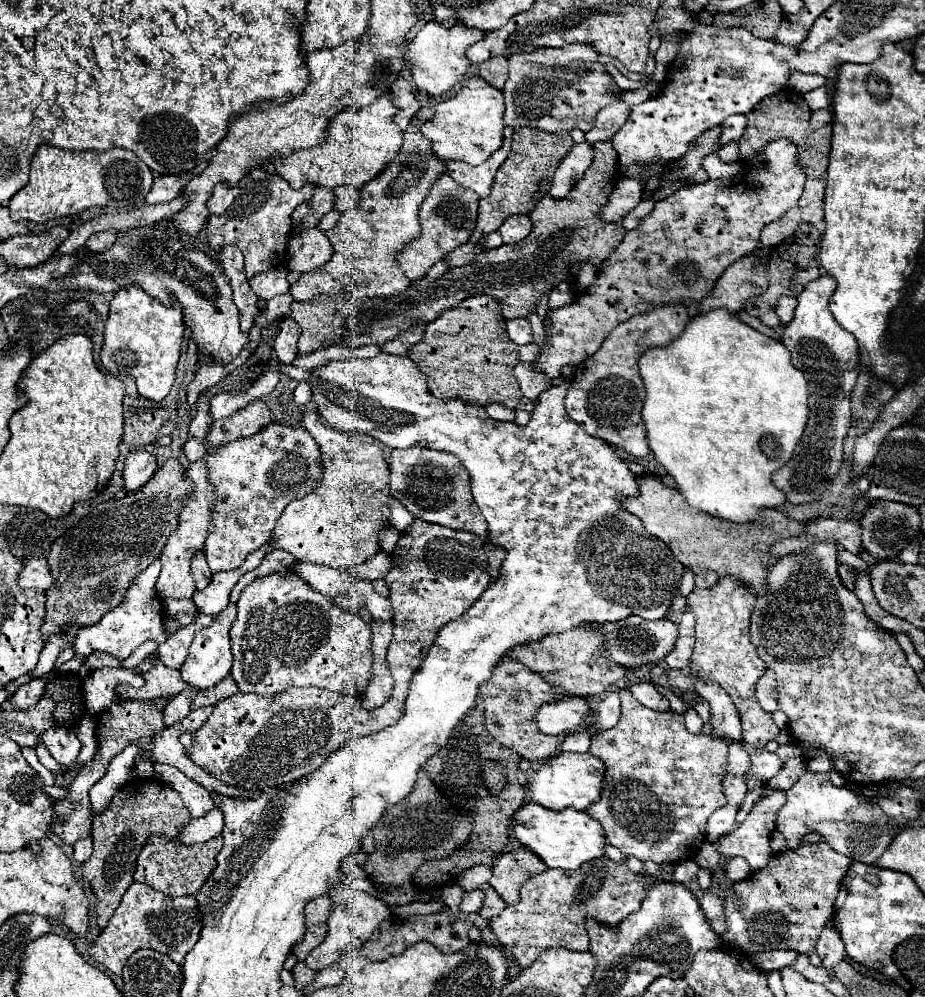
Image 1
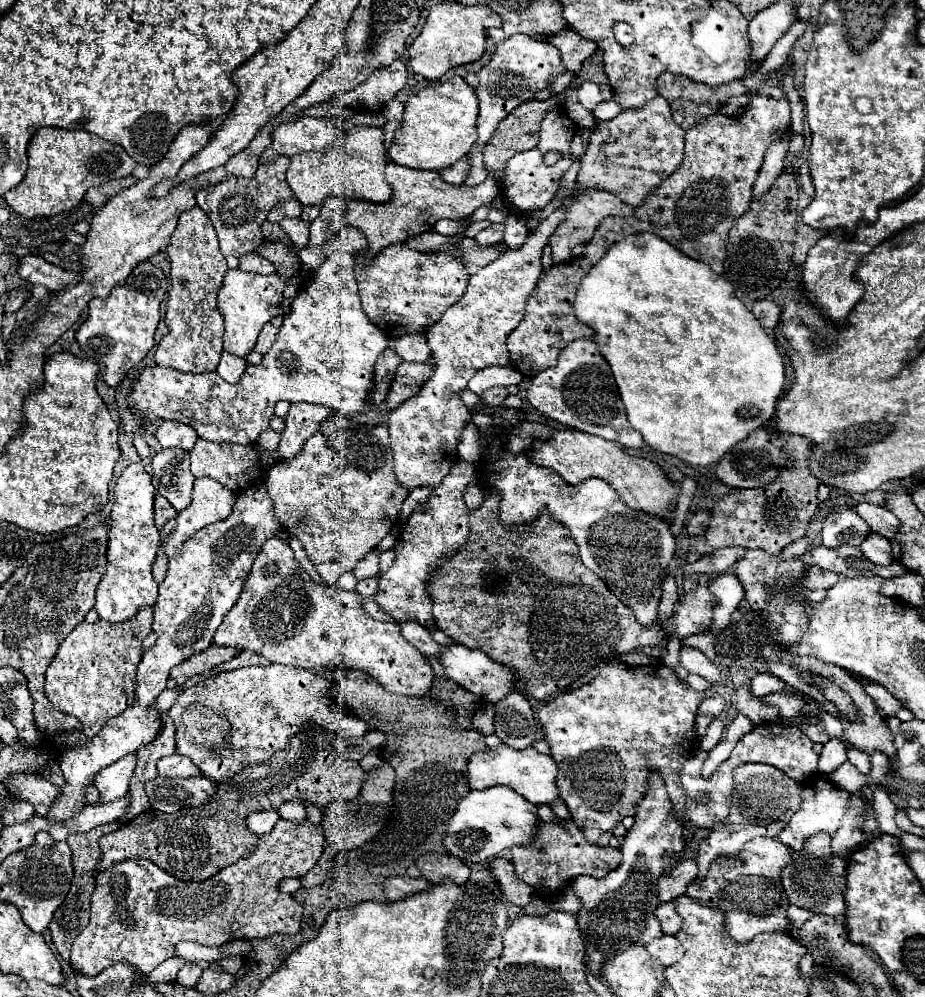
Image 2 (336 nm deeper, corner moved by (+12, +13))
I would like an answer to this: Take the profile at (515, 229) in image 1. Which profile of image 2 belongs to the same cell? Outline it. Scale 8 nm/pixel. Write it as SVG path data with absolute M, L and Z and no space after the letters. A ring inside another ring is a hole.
M492 224L490 228L482 230L474 240L480 246L494 246L494 244L502 242L502 234L504 234L504 224Z

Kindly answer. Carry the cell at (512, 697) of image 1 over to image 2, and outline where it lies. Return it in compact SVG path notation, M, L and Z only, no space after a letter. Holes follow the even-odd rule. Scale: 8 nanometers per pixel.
M400 622L400 632L424 656L438 656L440 654L440 644L436 644L430 630L422 628L418 622Z

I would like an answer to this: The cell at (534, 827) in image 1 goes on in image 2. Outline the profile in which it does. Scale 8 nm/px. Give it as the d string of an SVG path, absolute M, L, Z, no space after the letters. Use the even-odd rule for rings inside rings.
M492 786L484 792L470 790L458 804L456 812L450 818L448 830L444 834L446 852L464 860L464 862L484 862L498 856L504 848L526 846L532 842L536 832L536 806L520 798L508 786Z

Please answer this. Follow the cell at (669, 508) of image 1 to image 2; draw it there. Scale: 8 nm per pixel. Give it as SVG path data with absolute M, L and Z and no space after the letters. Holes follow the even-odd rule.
M554 430L548 438L534 438L528 452L530 460L538 466L548 466L556 470L568 484L580 484L586 478L604 478L614 486L614 490L624 498L626 506L632 506L634 510L650 512L662 518L668 518L670 514L670 504L676 502L680 484L674 484L668 480L666 472L660 470L658 464L652 464L650 460L636 458L623 448L613 442L608 442L604 438L596 438L586 432L578 430Z

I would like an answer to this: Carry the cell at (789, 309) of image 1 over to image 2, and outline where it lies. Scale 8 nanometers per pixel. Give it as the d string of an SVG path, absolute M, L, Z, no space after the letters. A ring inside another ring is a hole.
M758 300L752 306L752 314L758 318L758 322L766 328L766 330L774 330L778 326L778 318L780 318L780 306L776 306L770 300Z

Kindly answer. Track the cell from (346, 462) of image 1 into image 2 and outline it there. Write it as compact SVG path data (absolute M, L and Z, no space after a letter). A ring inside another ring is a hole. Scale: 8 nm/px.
M338 416L336 420L324 420L296 458L278 462L268 470L264 484L274 500L278 522L300 538L326 584L355 590L358 580L350 570L398 522L410 490L396 482L392 468L386 424L354 424L346 416Z

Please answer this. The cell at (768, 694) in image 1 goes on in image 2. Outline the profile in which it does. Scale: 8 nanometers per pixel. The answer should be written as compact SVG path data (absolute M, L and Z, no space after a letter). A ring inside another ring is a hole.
M756 674L752 684L750 684L750 690L754 696L762 698L766 694L774 694L774 692L780 692L786 688L786 682L782 682L780 678L772 676L772 674Z

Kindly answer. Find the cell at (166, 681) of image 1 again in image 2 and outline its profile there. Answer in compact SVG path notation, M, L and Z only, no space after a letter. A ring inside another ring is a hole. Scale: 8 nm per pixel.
M212 644L208 650L192 656L192 658L188 658L188 660L184 660L184 662L180 662L178 666L174 666L172 672L170 672L170 676L172 676L178 684L184 684L188 678L198 676L198 674L202 674L202 672L208 672L208 670L212 670L214 666L218 666L218 664L222 664L222 662L228 662L228 660L232 660L232 658L238 656L238 654L240 654L240 650L236 650L236 648L224 648L224 646Z

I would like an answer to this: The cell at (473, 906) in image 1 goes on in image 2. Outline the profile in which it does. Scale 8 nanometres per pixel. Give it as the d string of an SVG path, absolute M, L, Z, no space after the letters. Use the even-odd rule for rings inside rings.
M408 874L404 876L392 876L384 882L384 894L388 900L402 900L414 892L428 890L430 884L422 878L410 878Z

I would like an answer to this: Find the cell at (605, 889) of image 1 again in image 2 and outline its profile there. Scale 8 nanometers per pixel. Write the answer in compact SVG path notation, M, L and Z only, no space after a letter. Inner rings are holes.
M570 818L558 822L540 822L532 846L512 848L512 864L516 866L516 876L526 884L534 886L538 896L544 896L546 900L556 898L580 874L588 874L596 878L606 876L608 872L620 866L620 860L622 854L618 848L602 848L590 844L584 832Z

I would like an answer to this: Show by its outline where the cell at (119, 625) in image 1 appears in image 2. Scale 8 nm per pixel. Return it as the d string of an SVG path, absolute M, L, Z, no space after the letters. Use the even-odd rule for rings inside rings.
M140 462L130 464L116 480L114 506L110 514L106 572L98 582L96 610L106 622L130 620L142 606L154 606L158 598L158 584L152 578L152 562L158 550L158 528L154 524L154 486L150 474Z

